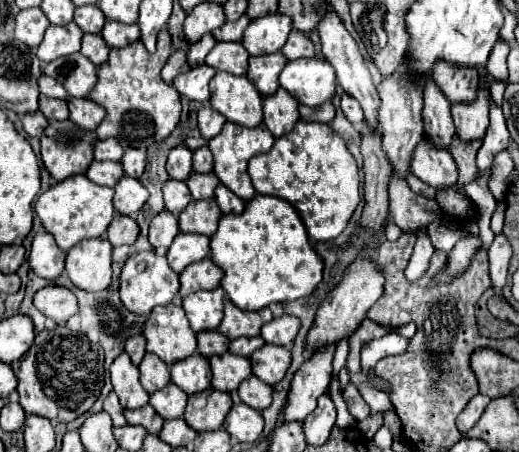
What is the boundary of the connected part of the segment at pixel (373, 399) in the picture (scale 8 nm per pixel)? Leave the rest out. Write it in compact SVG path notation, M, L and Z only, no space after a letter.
M370 381L360 383L360 385L358 385L358 389L360 389L362 397L366 399L366 403L370 405L370 409L372 409L372 411L386 411L386 409L390 407L390 399L388 399L388 395L386 395L386 393L382 393L382 391L376 391L376 389L372 387L372 383L370 383Z

